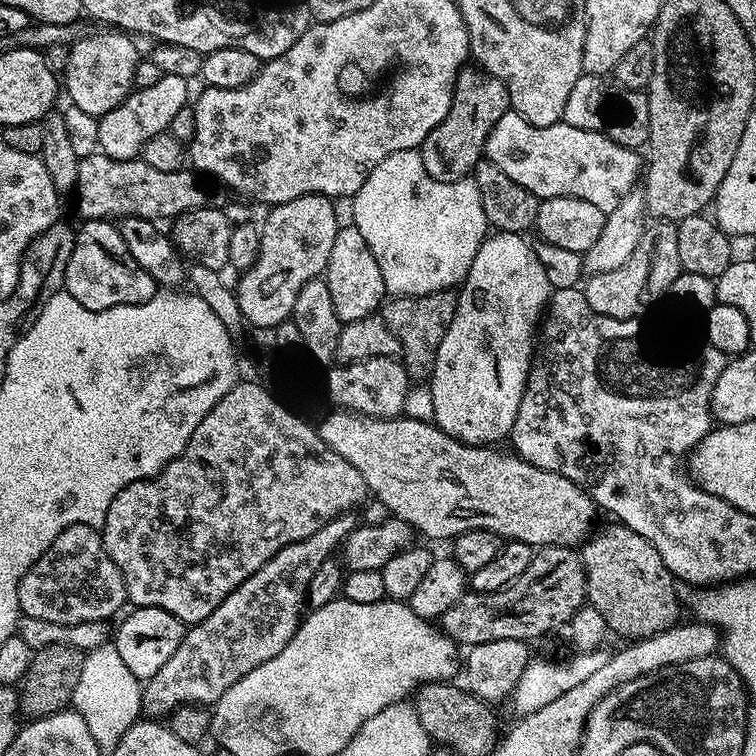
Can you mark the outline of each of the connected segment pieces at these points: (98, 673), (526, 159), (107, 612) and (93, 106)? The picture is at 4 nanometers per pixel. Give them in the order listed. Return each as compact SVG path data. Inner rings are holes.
M109 642L85 655L82 676L74 689L70 704L74 711L86 718L86 726L90 726L101 749L111 750L115 748L120 737L126 734L126 730L130 730L130 726L141 719L141 691L142 681L130 674L115 643Z
M508 111L498 118L486 138L484 156L490 163L525 187L536 197L569 196L582 198L598 206L605 214L612 212L642 176L642 156L637 149L623 148L603 131L587 132L566 123L534 126L516 112Z
M75 524L62 530L62 534L58 534L58 538L54 538L54 542L46 550L46 554L42 554L42 558L38 558L38 562L34 562L34 566L30 566L30 570L26 570L26 574L18 586L18 602L24 616L43 618L46 622L58 622L59 624L111 621L112 615L120 607L125 607L127 598L122 574L118 570L118 566L114 566L114 558L110 558L110 554L106 554L103 535L88 524Z
M119 30L96 31L100 32L93 36L84 34L79 40L72 41L62 77L62 88L68 91L67 99L78 106L78 110L99 118L114 110L114 106L122 103L133 91L134 66L142 56L136 53L137 41L129 33Z

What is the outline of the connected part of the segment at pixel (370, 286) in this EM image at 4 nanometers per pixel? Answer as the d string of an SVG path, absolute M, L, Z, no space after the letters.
M341 226L338 230L334 247L330 250L326 279L330 298L334 302L334 314L338 314L344 324L373 315L386 299L382 270L378 270L378 262L374 262L374 254L370 254L366 238L362 238L362 234L358 234L354 227Z

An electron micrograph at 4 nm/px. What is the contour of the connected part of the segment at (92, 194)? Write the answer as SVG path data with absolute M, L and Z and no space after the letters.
M101 151L95 152L92 156L83 157L78 166L74 197L76 196L76 208L80 211L79 219L108 220L137 216L156 222L159 221L159 216L181 216L183 212L190 212L193 208L205 207L204 192L195 178L197 179L188 170L167 173L154 169L141 158L115 160Z

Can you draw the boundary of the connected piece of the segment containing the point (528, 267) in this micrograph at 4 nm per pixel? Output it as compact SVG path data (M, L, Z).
M493 231L485 236L470 270L458 288L454 318L438 346L436 360L432 363L432 412L436 427L463 444L492 446L511 433L518 406L522 402L528 372L532 369L534 341L538 325L548 307L548 297L554 289L538 260L533 245L524 241L521 233Z

